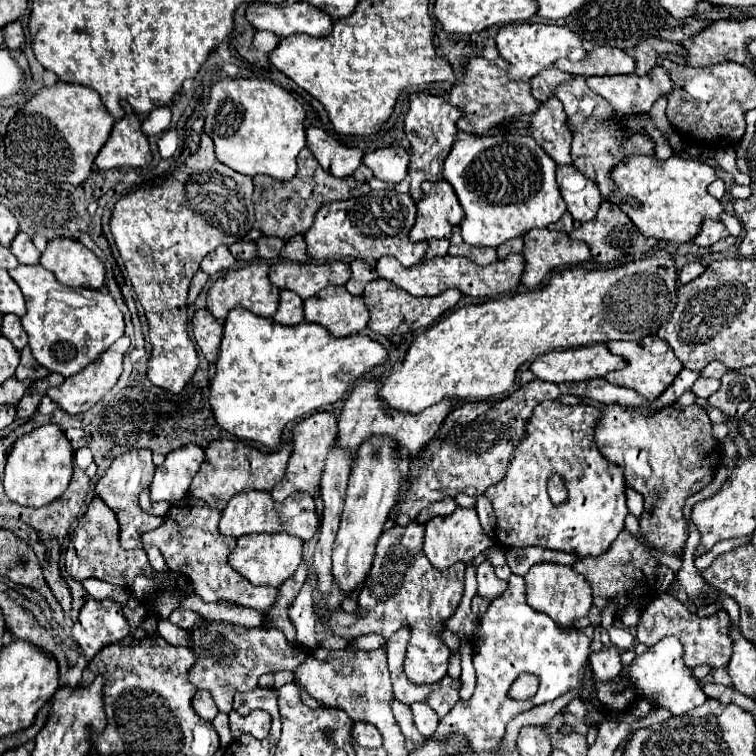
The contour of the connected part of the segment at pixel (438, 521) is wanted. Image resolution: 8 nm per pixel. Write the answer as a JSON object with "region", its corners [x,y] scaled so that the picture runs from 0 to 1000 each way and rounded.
{"region":[[[604,671],[599,676],[599,681],[573,684],[573,687],[567,687],[562,692],[560,726],[562,726],[562,734],[567,737],[570,747],[578,750],[578,753],[591,753],[604,742],[618,745],[618,742],[628,739],[634,731],[639,731],[644,724],[649,724],[649,721],[652,721],[652,713],[639,702],[639,697],[634,692],[634,684],[631,684],[631,676],[626,671],[623,673]]]}

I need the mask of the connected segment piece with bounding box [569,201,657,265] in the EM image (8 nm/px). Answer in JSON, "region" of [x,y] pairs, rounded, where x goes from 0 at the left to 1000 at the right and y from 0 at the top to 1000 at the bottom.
{"region":[[[798,266],[790,284],[787,284],[787,290],[782,290],[782,292],[771,295],[769,300],[758,303],[753,308],[753,313],[774,319],[779,324],[779,329],[782,329],[784,343],[790,343],[790,345],[795,345],[800,351],[811,351],[816,345],[824,345],[827,340],[848,340],[848,337],[858,335],[869,324],[869,316],[851,313],[843,306],[843,300],[835,295],[835,290],[816,271],[811,271],[806,266]]]}

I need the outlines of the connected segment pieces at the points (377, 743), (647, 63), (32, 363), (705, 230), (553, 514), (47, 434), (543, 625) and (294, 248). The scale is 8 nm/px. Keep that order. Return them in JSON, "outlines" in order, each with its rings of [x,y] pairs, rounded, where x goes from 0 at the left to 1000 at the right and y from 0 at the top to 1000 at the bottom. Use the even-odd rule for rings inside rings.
{"outlines":[[[[470,956],[467,975],[478,988],[504,988],[504,970],[491,956]]],[[[851,52],[837,62],[837,78],[843,83],[843,99],[853,99],[861,89],[869,86],[869,75],[877,70],[893,70],[893,73],[906,73],[909,67],[898,57],[885,57],[877,52]]],[[[33,459],[33,462],[28,464],[28,480],[25,480],[25,485],[22,485],[20,499],[22,499],[25,504],[30,504],[30,501],[46,504],[46,501],[57,501],[57,499],[62,499],[62,496],[65,496],[65,491],[62,491],[60,485],[54,485],[54,483],[44,475],[41,462]]],[[[933,290],[933,295],[927,295],[927,306],[925,306],[925,311],[917,316],[922,324],[927,324],[927,327],[940,327],[943,321],[948,321],[951,316],[959,316],[964,311],[964,306],[962,306],[962,300],[954,295],[954,292],[935,292]]],[[[718,530],[708,538],[689,586],[684,586],[673,604],[668,634],[642,649],[657,684],[657,718],[665,724],[716,721],[769,737],[795,734],[806,726],[824,702],[829,684],[829,642],[821,618],[806,612],[790,597],[784,567],[792,552],[795,544],[779,536]],[[731,626],[742,628],[753,647],[753,660],[742,668],[731,668],[724,655],[724,634]]],[[[54,562],[20,583],[7,618],[7,652],[15,663],[38,671],[57,671],[73,663],[91,642],[97,626],[97,591],[73,562]]],[[[676,761],[668,784],[649,795],[649,803],[639,813],[626,845],[626,880],[631,888],[628,917],[618,930],[604,930],[583,951],[573,978],[589,978],[594,970],[612,970],[620,978],[620,988],[631,996],[655,991],[668,972],[668,959],[681,946],[731,927],[750,914],[769,914],[774,906],[771,896],[776,888],[782,888],[782,845],[766,832],[747,835],[745,829],[737,829],[721,811],[705,808],[705,803],[700,803],[694,795],[694,766],[684,761]],[[692,888],[708,890],[716,906],[705,925],[679,927],[671,922],[671,914]]],[[[390,311],[388,316],[377,319],[374,329],[372,329],[372,340],[377,345],[393,345],[393,348],[403,348],[406,340],[406,321],[401,316],[401,311]]]]}

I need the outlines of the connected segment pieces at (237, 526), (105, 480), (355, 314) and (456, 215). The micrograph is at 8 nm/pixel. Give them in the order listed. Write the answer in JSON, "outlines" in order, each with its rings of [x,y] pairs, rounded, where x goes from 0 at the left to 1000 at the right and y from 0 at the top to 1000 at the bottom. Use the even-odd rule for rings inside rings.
{"outlines":[[[[319,649],[306,657],[300,671],[292,679],[290,689],[290,702],[295,708],[308,708],[308,710],[321,710],[329,705],[358,705],[358,702],[377,702],[382,708],[393,708],[401,716],[409,716],[417,702],[419,702],[419,679],[417,679],[417,665],[411,655],[393,652],[377,660],[377,665],[361,663],[358,652],[351,649]]],[[[179,594],[179,597],[171,597],[171,599],[163,599],[157,604],[149,607],[147,618],[139,623],[139,628],[128,636],[126,642],[126,649],[128,655],[139,663],[142,671],[149,673],[149,679],[155,681],[155,689],[157,689],[157,697],[160,697],[160,710],[157,710],[157,718],[160,724],[165,726],[179,726],[179,724],[189,724],[184,710],[187,705],[192,702],[202,702],[208,694],[213,694],[213,684],[202,684],[192,676],[187,676],[184,671],[184,652],[200,639],[205,628],[205,615],[200,610],[200,597],[197,594]]],[[[433,380],[403,396],[403,425],[427,430],[443,446],[459,446],[485,433],[488,411],[480,393],[464,390],[456,380]]],[[[581,237],[575,242],[560,242],[560,263],[552,266],[552,290],[541,308],[546,319],[567,319],[567,316],[597,316],[597,303],[607,298],[612,290],[612,274],[594,242]]]]}

